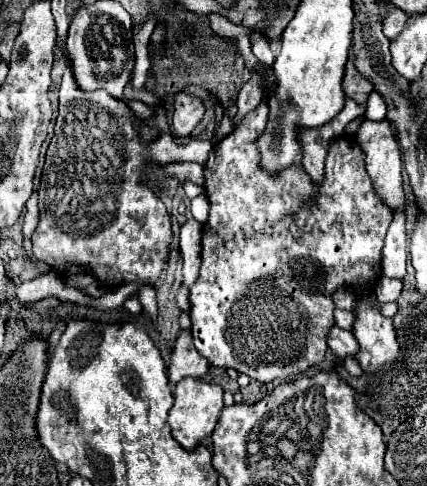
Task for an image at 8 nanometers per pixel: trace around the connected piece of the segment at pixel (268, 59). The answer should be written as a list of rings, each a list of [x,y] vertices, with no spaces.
[[[261,39],[261,41],[253,43],[253,55],[265,67],[271,67],[271,63],[275,61],[275,53],[273,53],[273,49],[271,49],[271,45],[269,45],[267,39]]]

